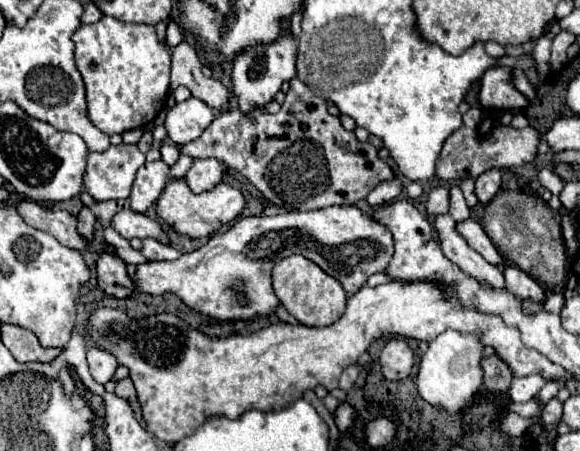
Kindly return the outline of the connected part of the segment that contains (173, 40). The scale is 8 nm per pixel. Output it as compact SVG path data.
M172 21L172 23L168 25L168 31L166 31L166 43L168 43L168 47L176 47L182 39L184 39L184 37L182 37L178 25Z

